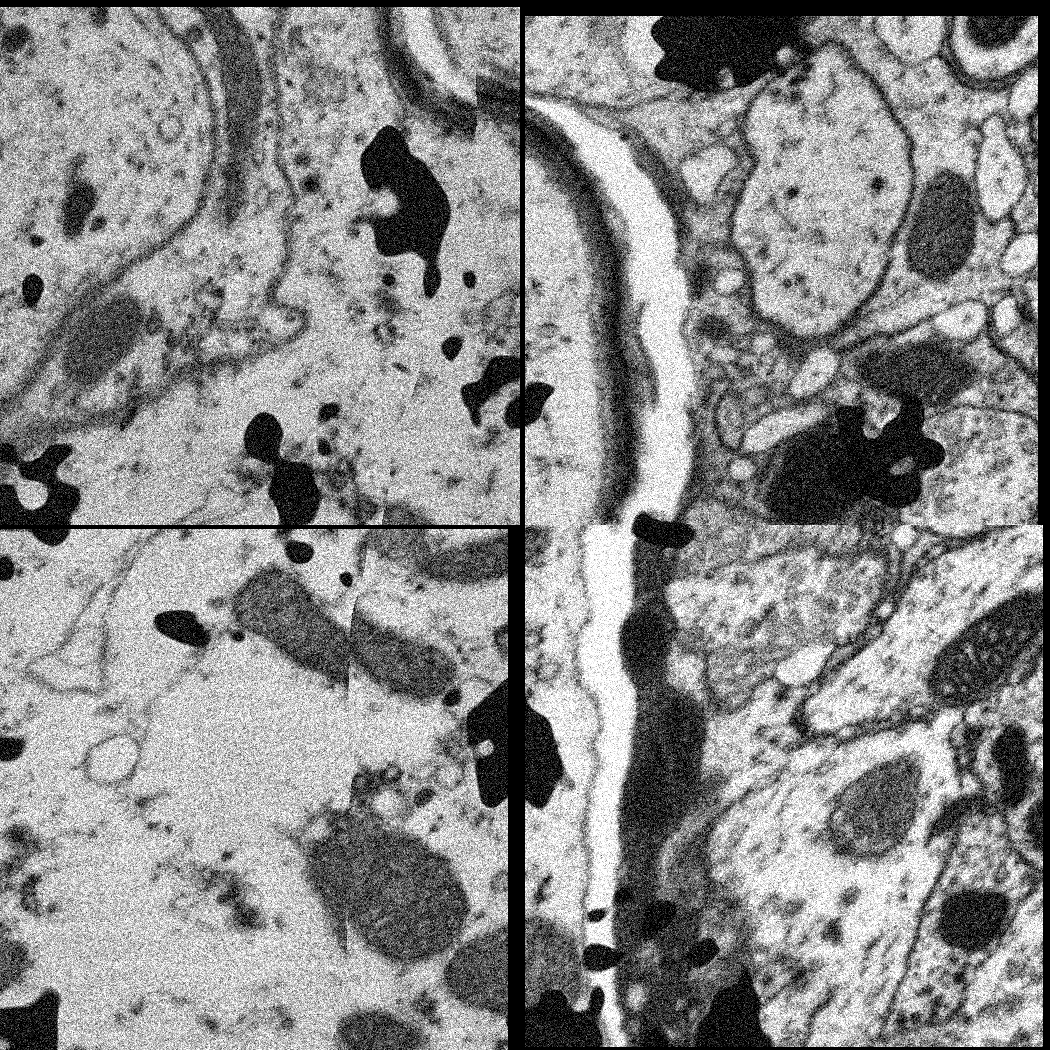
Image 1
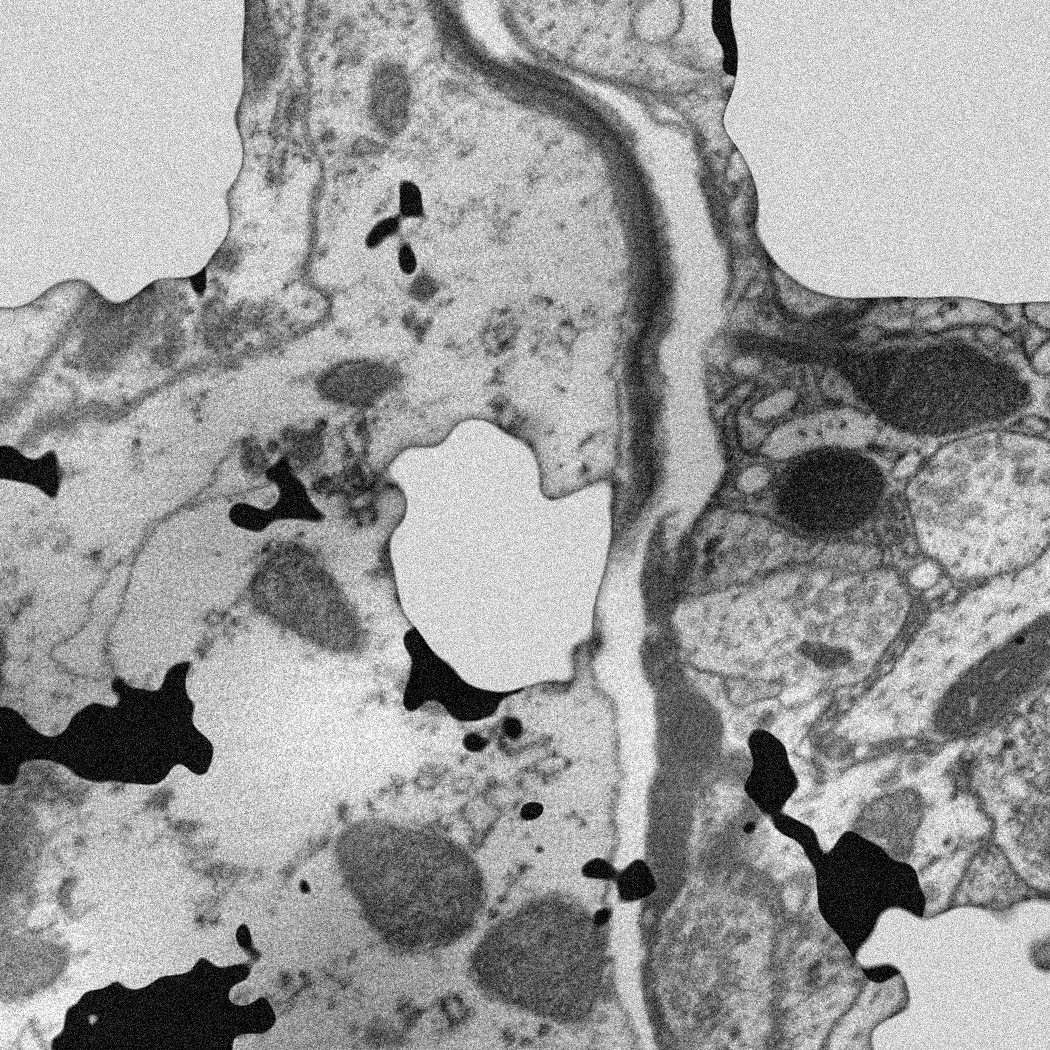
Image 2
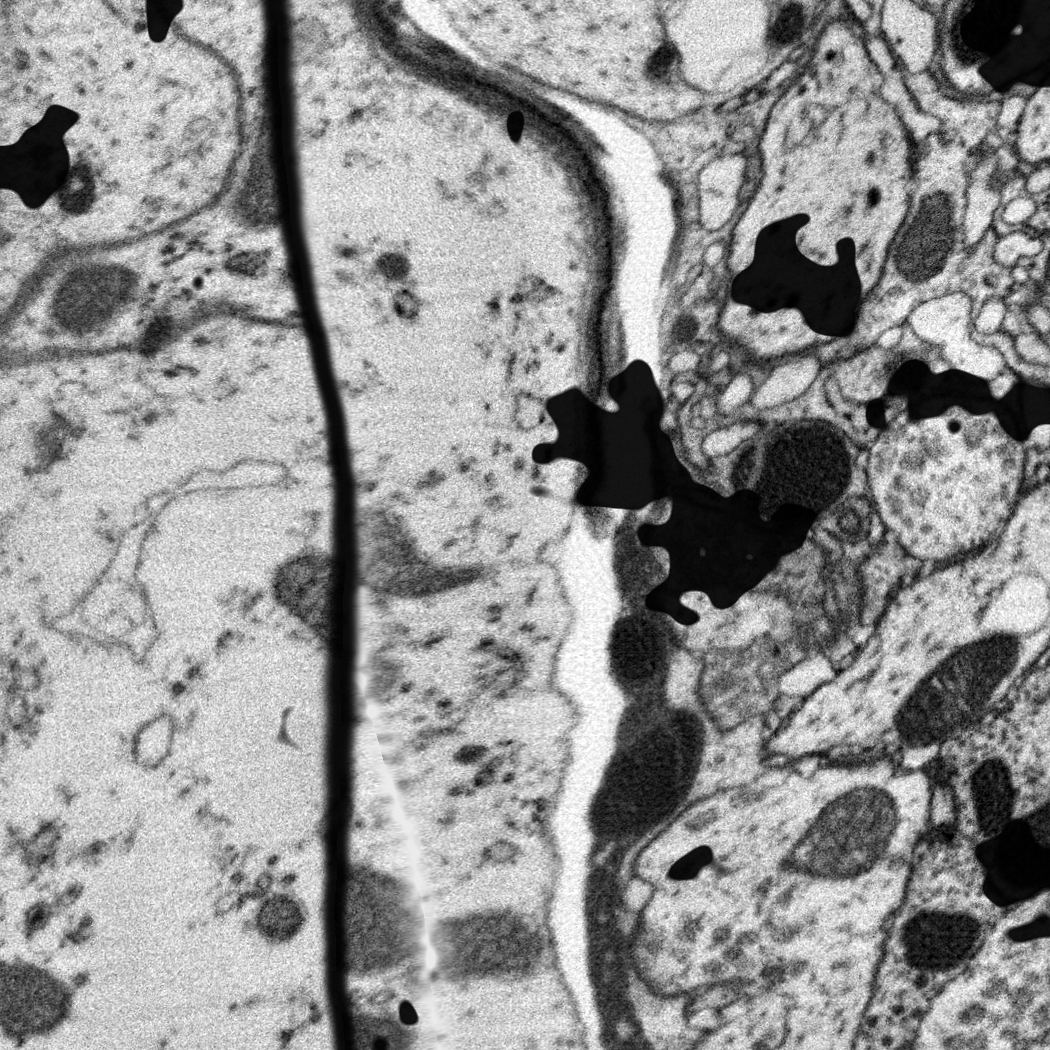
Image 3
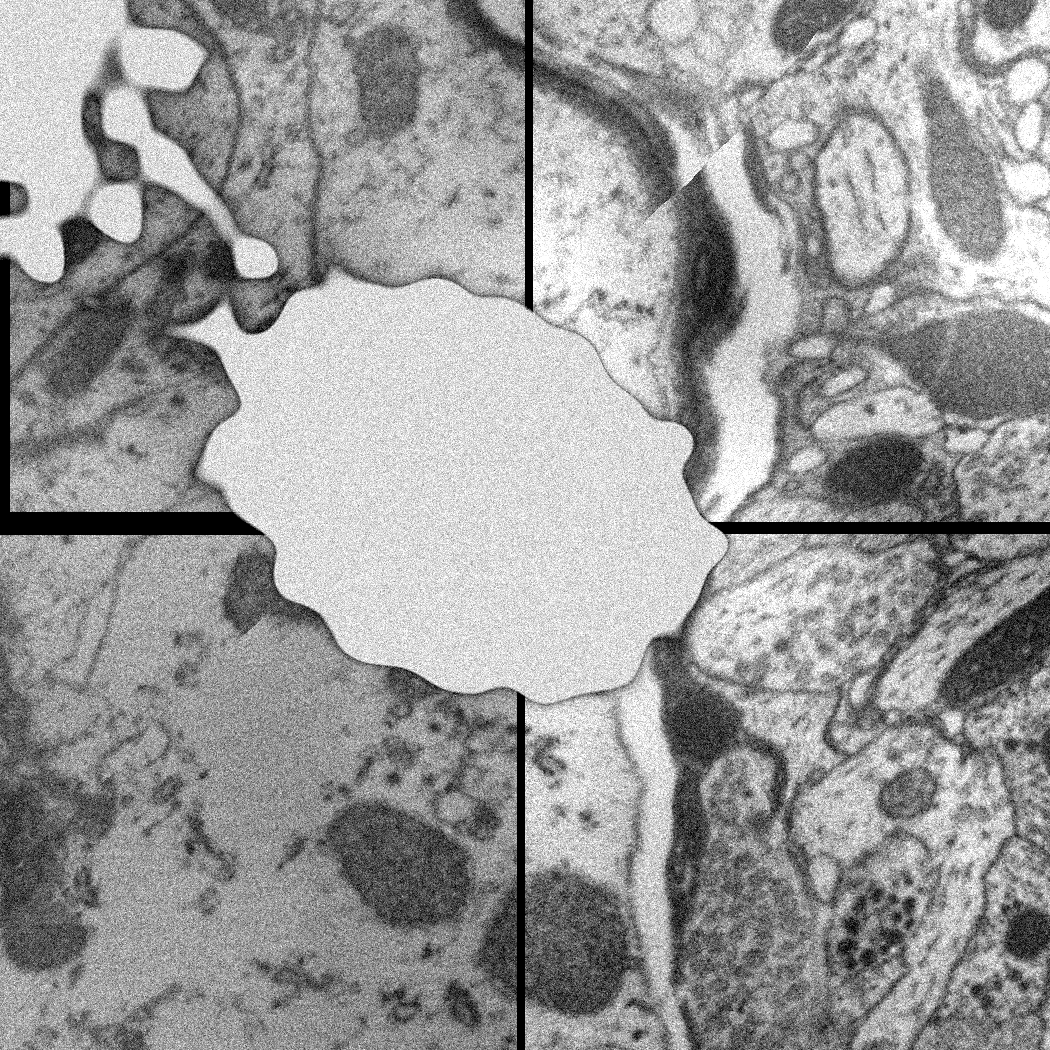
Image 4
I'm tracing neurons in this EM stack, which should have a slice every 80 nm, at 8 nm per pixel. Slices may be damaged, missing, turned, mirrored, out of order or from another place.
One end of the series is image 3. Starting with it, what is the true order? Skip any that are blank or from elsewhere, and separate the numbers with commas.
3, 1, 2, 4

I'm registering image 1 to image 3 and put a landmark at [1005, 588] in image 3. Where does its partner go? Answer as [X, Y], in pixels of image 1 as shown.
[1018, 566]

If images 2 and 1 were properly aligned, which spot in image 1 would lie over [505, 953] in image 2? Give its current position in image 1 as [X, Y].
[490, 961]

